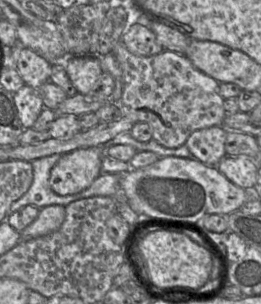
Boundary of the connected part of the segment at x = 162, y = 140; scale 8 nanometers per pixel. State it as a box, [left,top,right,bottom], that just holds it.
[112,40,226,148]

